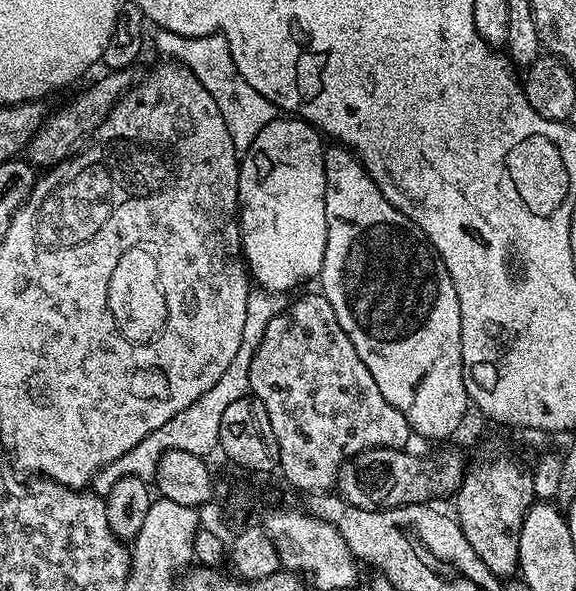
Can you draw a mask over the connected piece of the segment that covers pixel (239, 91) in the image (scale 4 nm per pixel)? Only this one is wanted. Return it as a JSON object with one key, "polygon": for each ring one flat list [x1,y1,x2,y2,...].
{"polygon":[[162,30,156,31,155,48,168,61,181,64,188,68,213,94,213,102,217,102,217,110,221,110,221,118,225,118,225,130,229,130,229,138,233,138,236,153,242,154,249,150,251,140,269,126,269,122,277,119,277,109,273,102,269,102,245,78,241,78,241,70,237,70,237,62,233,62,233,54,229,50,229,42,221,35,214,36,182,36]]}

